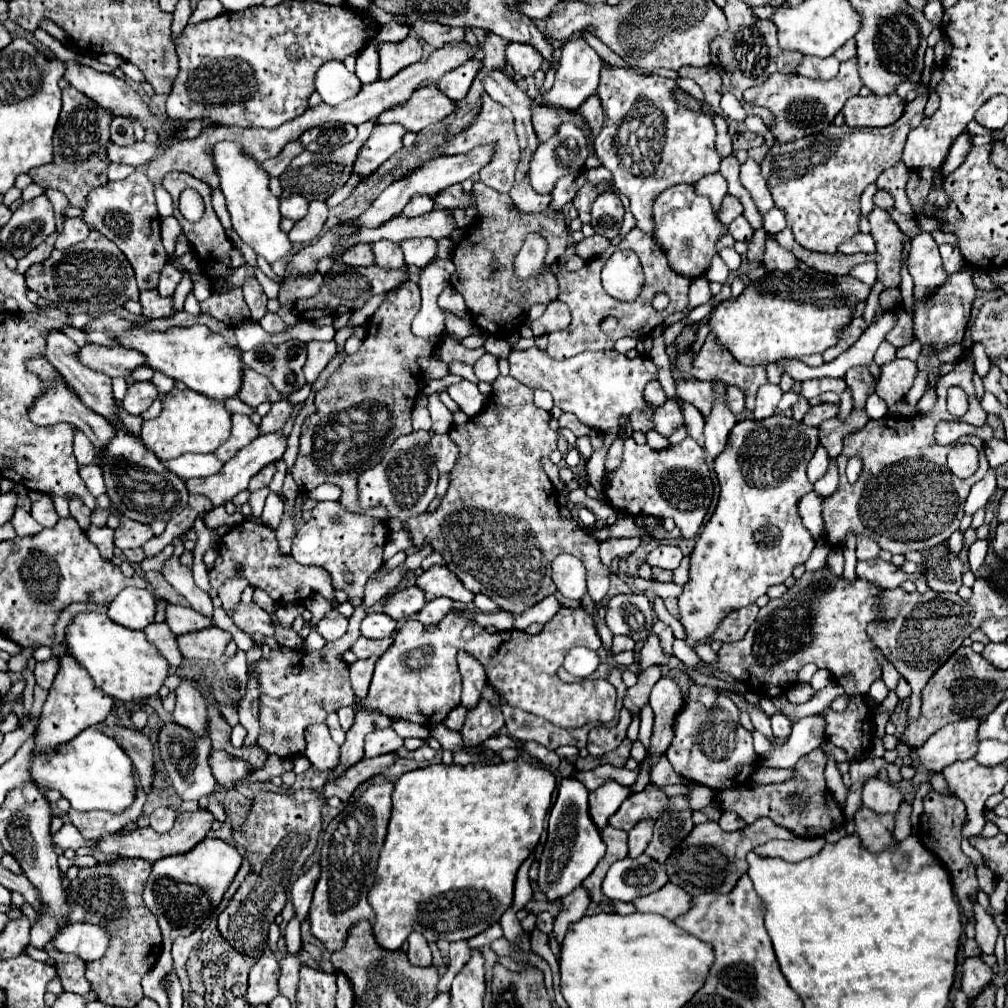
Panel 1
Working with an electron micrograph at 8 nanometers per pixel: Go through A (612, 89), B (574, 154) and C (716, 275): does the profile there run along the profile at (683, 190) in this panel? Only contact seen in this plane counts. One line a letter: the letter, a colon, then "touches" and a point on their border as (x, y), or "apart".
A: touches (657, 197)
B: apart
C: touches (709, 264)

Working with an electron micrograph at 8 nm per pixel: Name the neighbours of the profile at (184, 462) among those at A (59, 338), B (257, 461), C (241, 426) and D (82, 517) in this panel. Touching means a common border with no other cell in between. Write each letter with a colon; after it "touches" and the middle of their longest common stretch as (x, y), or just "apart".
A: apart
B: touches (206, 476)
C: touches (217, 458)
D: apart

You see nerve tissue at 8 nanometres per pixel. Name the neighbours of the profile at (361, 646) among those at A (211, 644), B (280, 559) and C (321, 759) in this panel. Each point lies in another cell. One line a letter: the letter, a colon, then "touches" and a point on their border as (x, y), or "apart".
A: apart
B: apart
C: apart

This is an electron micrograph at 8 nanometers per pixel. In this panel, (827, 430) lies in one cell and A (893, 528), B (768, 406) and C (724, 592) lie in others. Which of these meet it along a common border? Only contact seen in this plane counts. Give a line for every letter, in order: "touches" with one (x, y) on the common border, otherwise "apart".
A: touches (849, 435)
B: apart
C: touches (818, 435)

